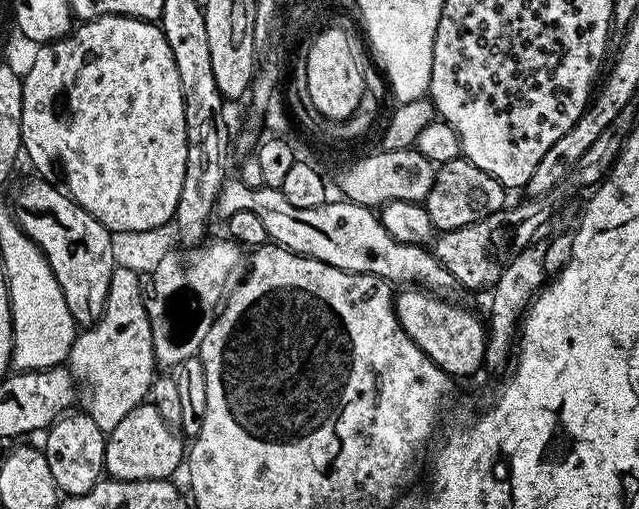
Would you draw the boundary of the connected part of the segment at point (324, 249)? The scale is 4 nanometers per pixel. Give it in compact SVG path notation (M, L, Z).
M230 179L220 191L216 213L219 218L225 219L236 215L236 211L252 211L252 215L263 221L264 231L268 231L273 244L328 263L346 273L371 274L392 285L416 284L448 299L458 299L463 295L464 288L433 252L425 246L402 243L392 238L371 206L337 200L327 200L320 207L292 207L292 203L284 199L281 189L269 189L267 185L247 187L243 181Z

